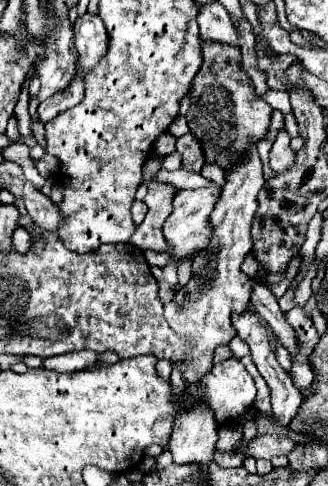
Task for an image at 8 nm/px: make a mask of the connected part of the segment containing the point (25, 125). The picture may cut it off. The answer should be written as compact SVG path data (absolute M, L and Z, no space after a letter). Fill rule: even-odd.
M27 79L24 85L22 85L22 91L20 91L20 99L18 99L18 105L16 105L16 113L18 113L18 129L24 137L30 137L32 135L32 129L30 129L30 111L29 111L29 84L30 80Z

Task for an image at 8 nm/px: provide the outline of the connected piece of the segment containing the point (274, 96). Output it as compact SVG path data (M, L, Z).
M270 89L270 93L266 93L262 99L264 99L272 109L282 111L284 115L293 113L293 109L290 107L290 101L288 101L288 93L286 93L286 91L272 91L272 89Z

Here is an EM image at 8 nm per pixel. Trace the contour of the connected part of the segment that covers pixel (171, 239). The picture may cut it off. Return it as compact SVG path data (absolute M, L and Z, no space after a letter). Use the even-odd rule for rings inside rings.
M212 181L210 187L204 187L204 189L180 189L176 191L174 195L174 211L170 213L170 217L164 221L164 235L166 235L166 241L168 241L168 253L180 261L182 257L190 257L190 253L194 249L200 249L204 245L210 243L210 237L212 237L212 223L210 223L210 215L214 211L214 205L218 201L222 193L222 187L218 183Z

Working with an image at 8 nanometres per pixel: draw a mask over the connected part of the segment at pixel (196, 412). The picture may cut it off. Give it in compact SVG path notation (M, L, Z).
M192 409L176 421L168 449L174 455L174 463L212 463L216 453L216 421L212 421L210 409Z

